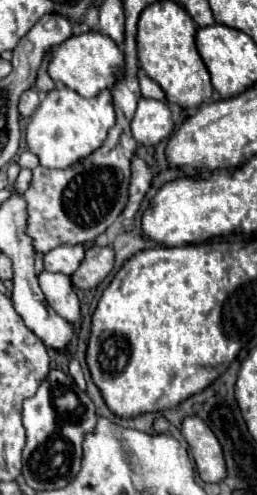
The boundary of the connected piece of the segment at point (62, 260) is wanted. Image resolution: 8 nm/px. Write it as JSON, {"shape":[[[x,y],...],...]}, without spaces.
{"shape":[[[59,246],[45,254],[45,270],[47,272],[61,272],[61,274],[73,274],[79,264],[83,262],[85,248],[83,246]]]}

